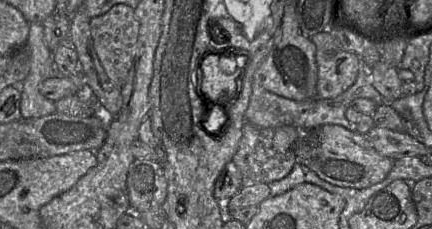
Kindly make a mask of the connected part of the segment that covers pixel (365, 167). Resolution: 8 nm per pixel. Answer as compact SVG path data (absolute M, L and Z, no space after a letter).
M327 124L315 129L314 135L316 140L311 145L302 144L301 140L297 146L296 161L333 185L354 189L369 188L382 182L393 168L395 160L378 153L366 134Z

